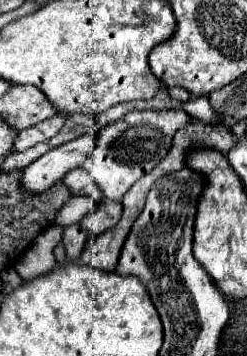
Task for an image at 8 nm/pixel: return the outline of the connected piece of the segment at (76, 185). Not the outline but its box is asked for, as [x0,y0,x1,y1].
[63,168,103,200]

